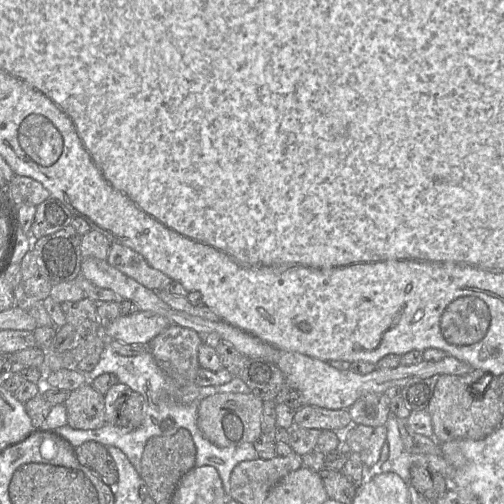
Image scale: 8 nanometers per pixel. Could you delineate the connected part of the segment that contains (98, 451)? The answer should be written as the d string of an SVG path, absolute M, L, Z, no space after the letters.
M87 441L75 449L81 465L96 472L109 487L116 486L118 470L105 446L95 441Z

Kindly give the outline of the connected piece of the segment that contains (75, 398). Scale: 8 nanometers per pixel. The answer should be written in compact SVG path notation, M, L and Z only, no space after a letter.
M89 382L69 392L64 403L67 425L77 430L94 430L106 424L104 395Z

